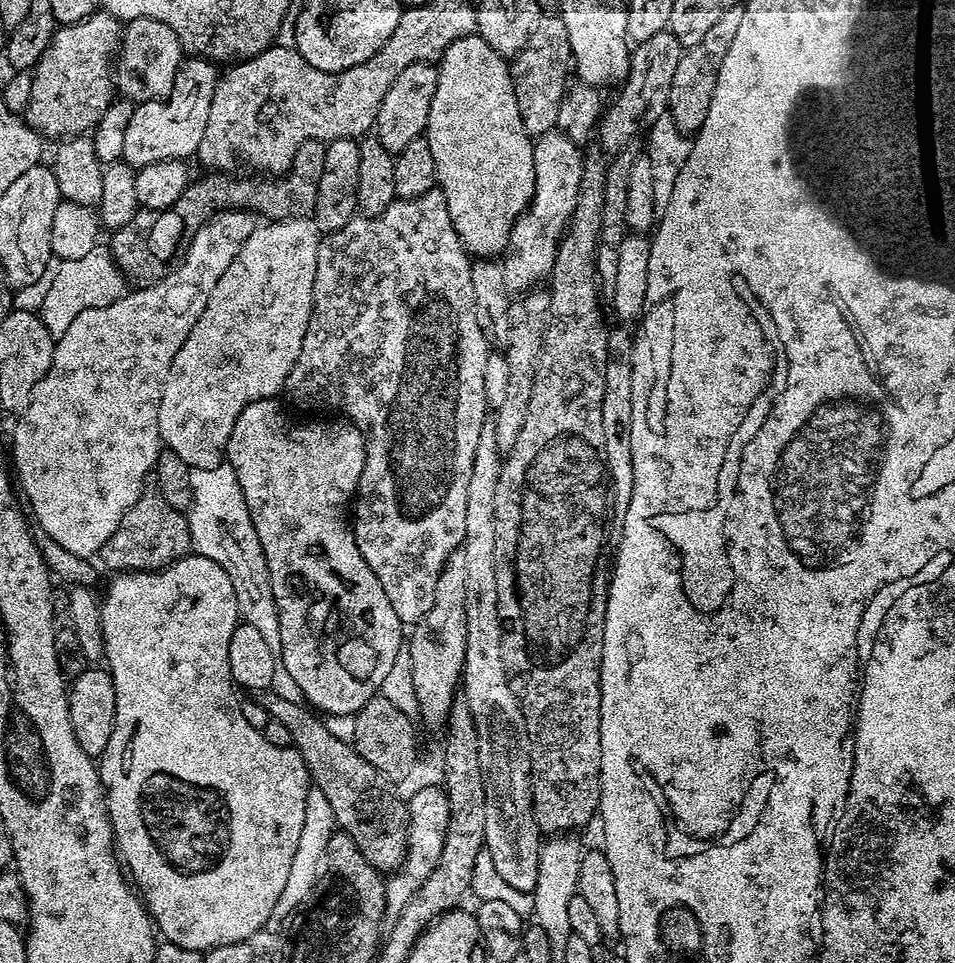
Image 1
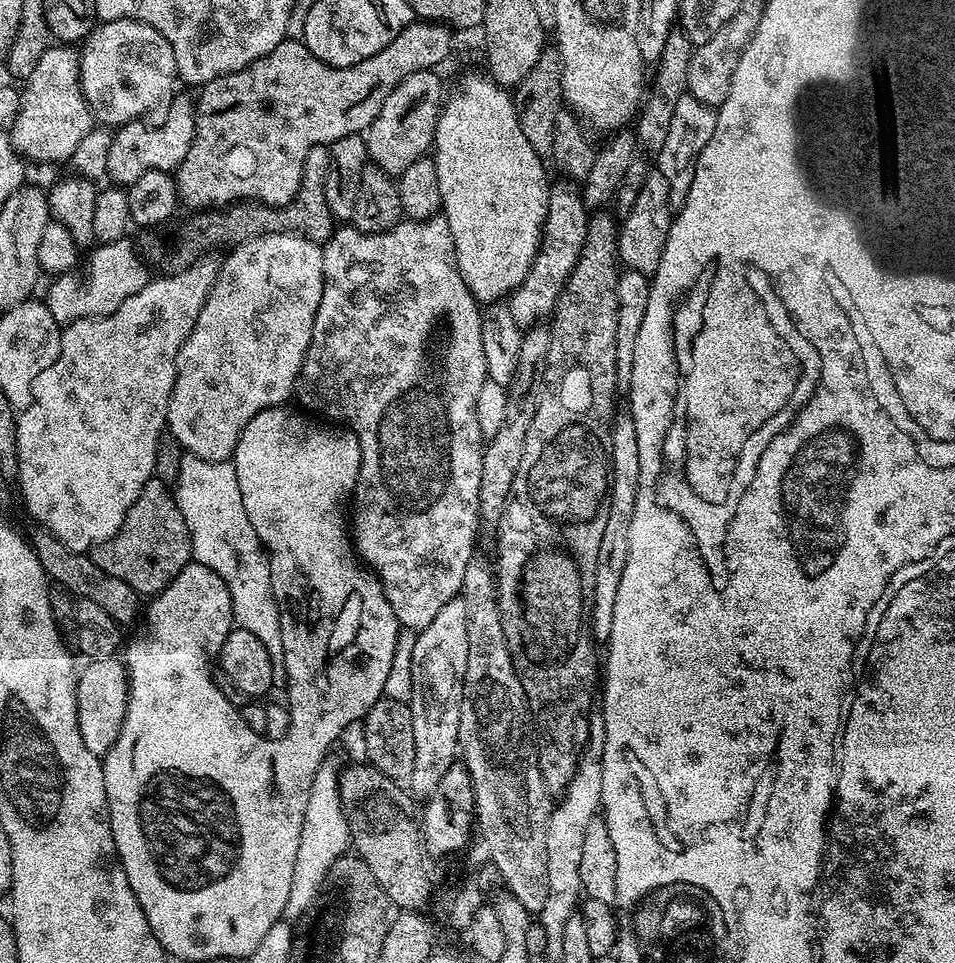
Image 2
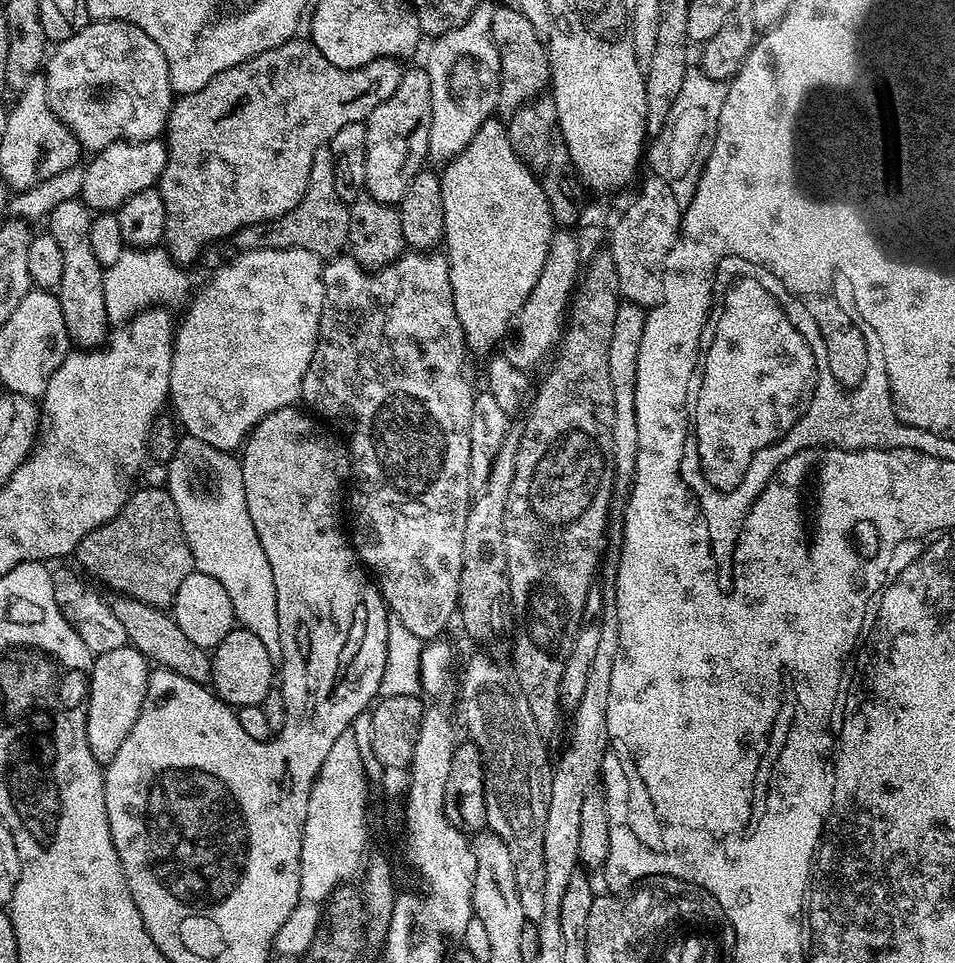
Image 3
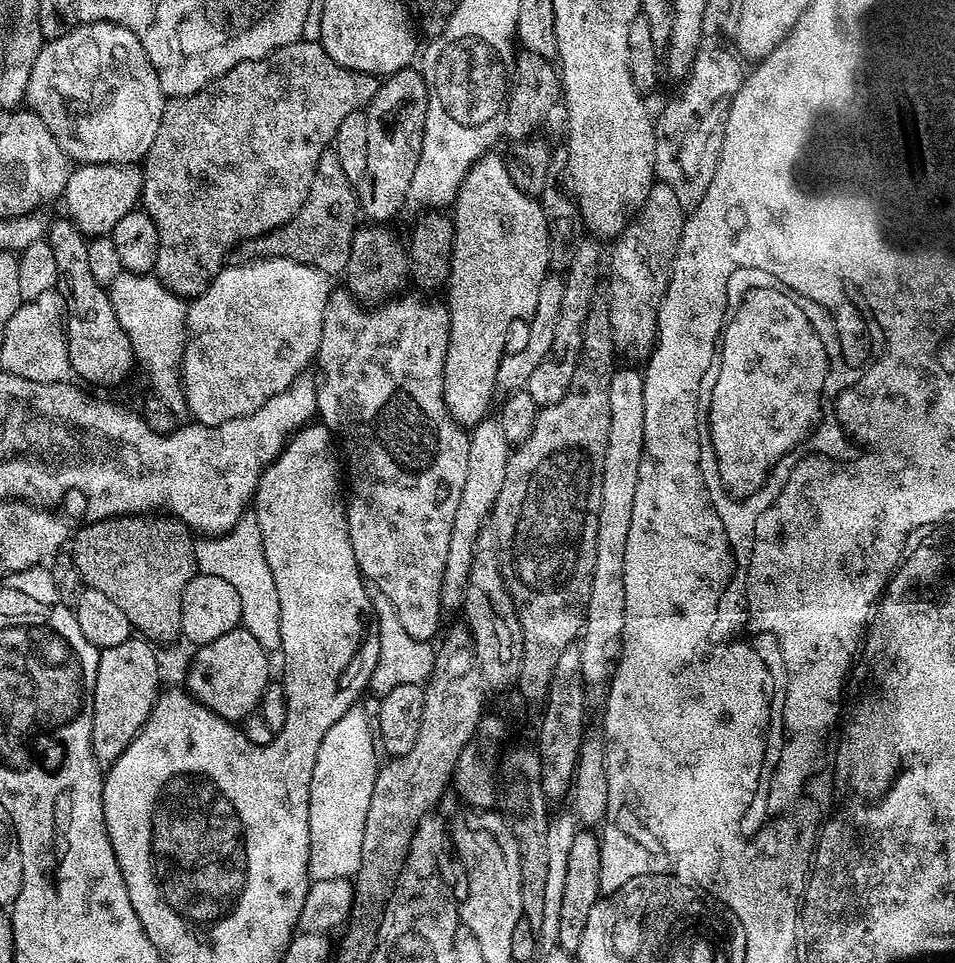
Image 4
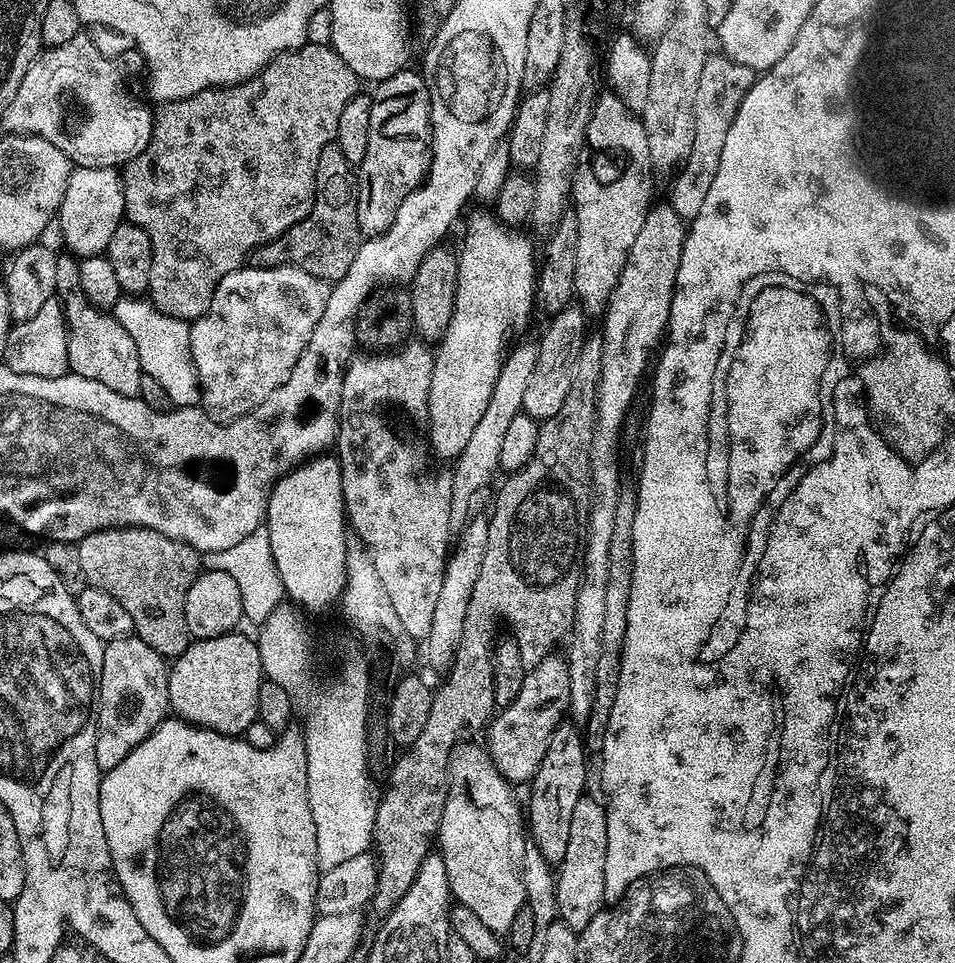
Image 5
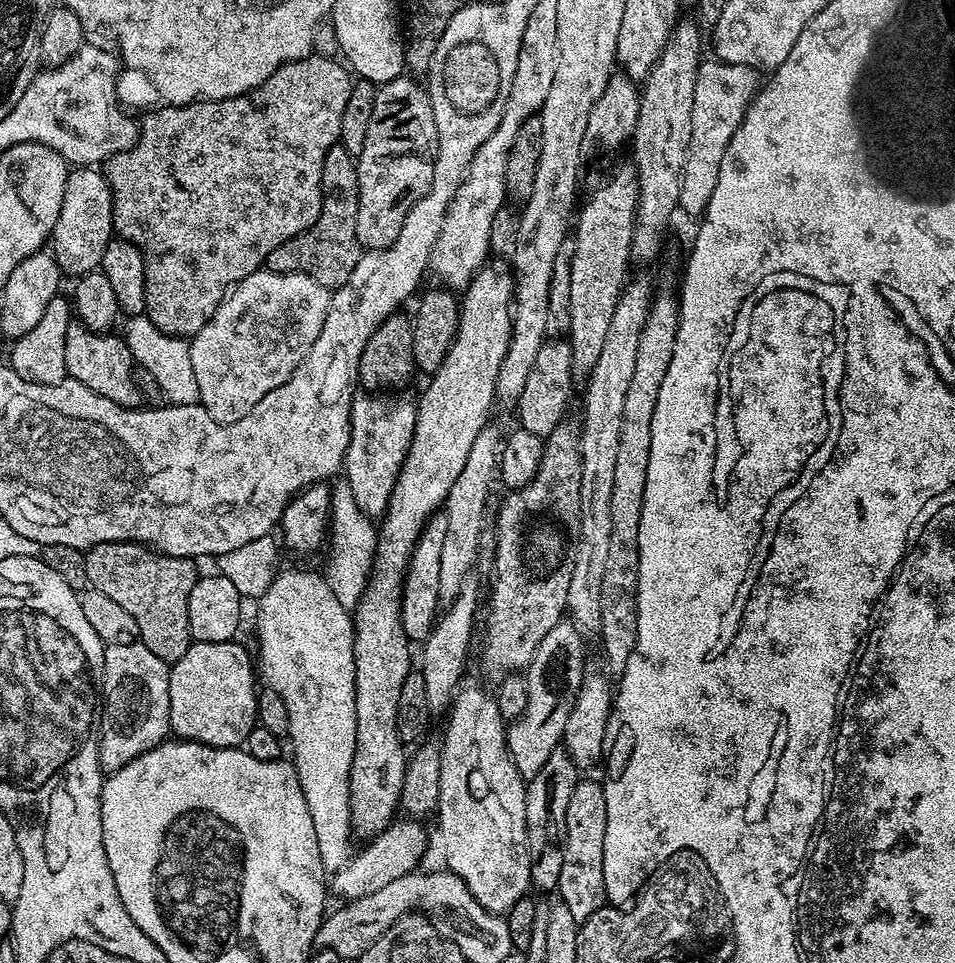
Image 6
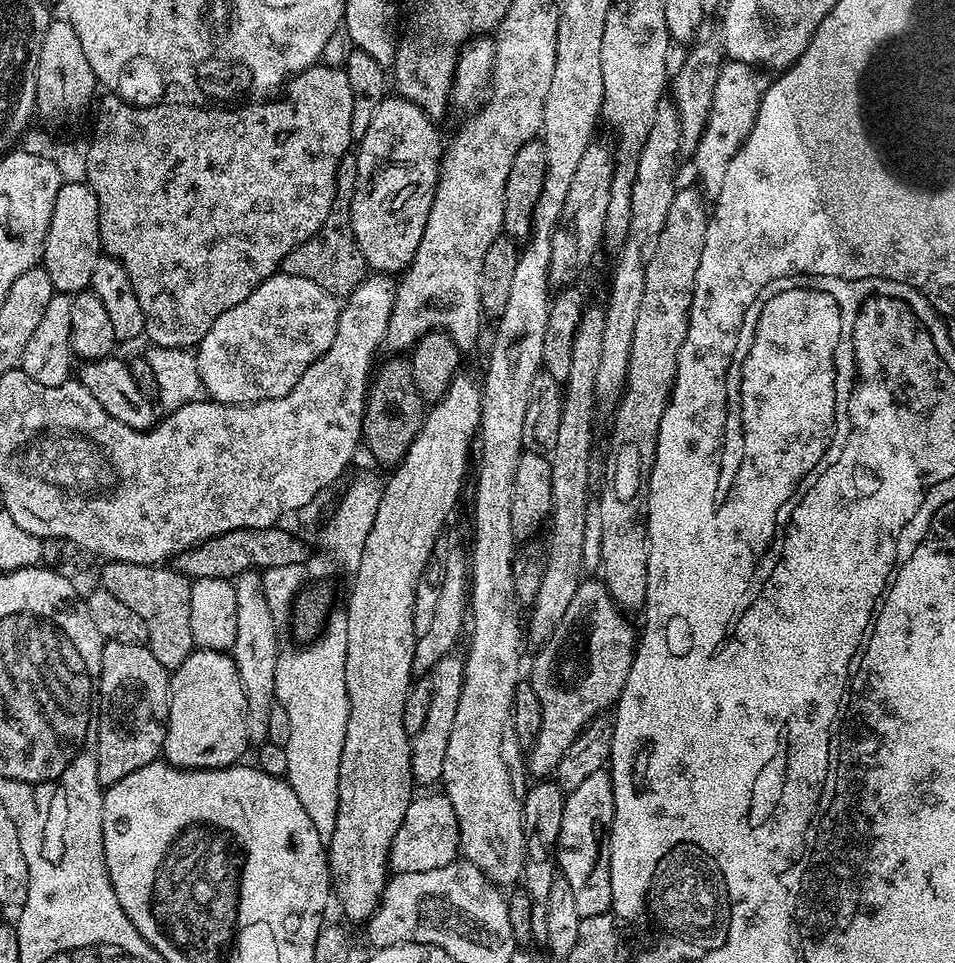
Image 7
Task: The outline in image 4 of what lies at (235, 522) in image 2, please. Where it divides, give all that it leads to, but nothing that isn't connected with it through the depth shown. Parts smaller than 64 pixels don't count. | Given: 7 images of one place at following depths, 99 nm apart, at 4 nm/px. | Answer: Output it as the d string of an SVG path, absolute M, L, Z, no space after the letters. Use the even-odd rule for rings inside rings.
M245 511L240 521L221 536L204 536L195 541L196 566L205 576L222 578L240 603L239 623L250 636L262 642L265 653L275 653L280 646L280 603L274 586L274 574L266 562L262 530L255 511Z

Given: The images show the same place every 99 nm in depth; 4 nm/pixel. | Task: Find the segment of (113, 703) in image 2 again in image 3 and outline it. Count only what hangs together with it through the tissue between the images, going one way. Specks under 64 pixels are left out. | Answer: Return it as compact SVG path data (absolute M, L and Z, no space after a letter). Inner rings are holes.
M131 646L101 652L93 659L88 678L86 742L90 742L90 754L94 754L101 766L114 762L114 754L118 754L122 742L126 742L126 734L134 730L134 722L138 722L138 714L142 714L149 675L148 659Z

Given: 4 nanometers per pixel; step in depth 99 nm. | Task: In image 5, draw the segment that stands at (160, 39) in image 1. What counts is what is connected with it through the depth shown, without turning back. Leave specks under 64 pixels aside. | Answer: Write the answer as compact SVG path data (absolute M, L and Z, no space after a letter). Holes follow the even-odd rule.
M81 34L70 38L70 42L62 42L53 48L44 48L40 55L32 61L30 70L26 70L26 75L22 78L22 86L18 86L18 95L14 97L14 102L10 102L10 106L6 110L6 114L2 118L4 124L3 131L8 134L23 134L25 136L41 136L46 138L46 142L50 142L54 146L58 146L58 150L62 150L62 154L66 154L73 165L78 168L114 168L119 169L121 166L129 164L134 158L138 158L146 150L146 146L152 140L152 117L153 109L147 108L138 97L132 93L132 88L128 85L128 80L124 77L124 72L112 60L107 60L100 53L100 48L91 40L87 34Z

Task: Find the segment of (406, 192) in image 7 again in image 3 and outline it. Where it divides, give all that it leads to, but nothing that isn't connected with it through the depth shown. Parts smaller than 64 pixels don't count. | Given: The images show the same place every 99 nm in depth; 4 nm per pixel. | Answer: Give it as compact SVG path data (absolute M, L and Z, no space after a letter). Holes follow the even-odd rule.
M423 67L408 68L398 90L382 102L366 118L366 182L367 195L378 202L399 205L400 199L410 190L410 182L425 167L424 160L429 159L430 118L432 117L432 98L430 78Z

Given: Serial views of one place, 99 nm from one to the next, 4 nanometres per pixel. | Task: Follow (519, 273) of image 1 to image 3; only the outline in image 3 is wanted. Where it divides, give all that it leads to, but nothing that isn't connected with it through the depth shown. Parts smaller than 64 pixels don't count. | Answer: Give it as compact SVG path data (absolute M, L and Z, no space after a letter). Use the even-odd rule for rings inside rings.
M568 230L553 231L546 262L542 262L542 274L538 274L538 282L534 282L534 290L530 290L530 298L526 298L514 324L516 353L511 353L510 359L517 367L531 369L531 364L538 363L548 351L549 353L553 351L565 327L566 313L582 274L581 270L582 261L578 254L575 235Z

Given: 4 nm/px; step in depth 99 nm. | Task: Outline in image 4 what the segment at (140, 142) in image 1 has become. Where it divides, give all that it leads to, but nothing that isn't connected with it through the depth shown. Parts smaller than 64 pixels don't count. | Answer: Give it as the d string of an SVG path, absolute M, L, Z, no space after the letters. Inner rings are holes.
M73 163L62 208L68 215L67 225L79 233L81 240L103 240L127 212L136 208L136 191L140 174L135 164L77 164Z

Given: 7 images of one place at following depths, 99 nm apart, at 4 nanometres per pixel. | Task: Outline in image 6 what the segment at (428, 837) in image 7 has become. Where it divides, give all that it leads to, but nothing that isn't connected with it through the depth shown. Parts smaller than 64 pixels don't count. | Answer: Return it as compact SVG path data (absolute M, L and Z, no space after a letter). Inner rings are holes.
M416 818L397 819L389 824L384 832L371 837L364 849L357 851L346 866L342 866L330 876L330 892L341 896L341 901L347 902L366 898L366 894L374 894L374 890L382 890L394 878L402 878L406 874L417 871L421 867L420 859L428 848L428 832L421 821Z

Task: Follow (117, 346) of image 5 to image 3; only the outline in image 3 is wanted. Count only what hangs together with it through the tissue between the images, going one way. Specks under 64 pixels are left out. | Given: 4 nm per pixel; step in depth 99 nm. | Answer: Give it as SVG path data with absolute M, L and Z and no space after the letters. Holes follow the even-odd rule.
M79 198L54 206L54 210L50 210L46 217L47 235L52 236L62 249L62 282L58 295L62 314L66 318L68 338L80 350L99 348L110 335L110 323L103 297L105 269L100 267L98 258L94 258L94 249L90 246L90 226L93 219L93 209Z

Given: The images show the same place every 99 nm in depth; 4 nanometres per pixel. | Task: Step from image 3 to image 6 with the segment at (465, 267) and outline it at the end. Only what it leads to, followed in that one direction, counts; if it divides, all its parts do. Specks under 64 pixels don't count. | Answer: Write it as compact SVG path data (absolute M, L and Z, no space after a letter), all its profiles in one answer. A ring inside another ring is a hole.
M485 266L476 273L476 277L463 289L459 301L460 321L454 342L436 372L431 373L424 393L418 396L416 405L416 425L410 450L404 459L402 470L396 479L394 490L388 499L388 509L382 513L378 524L376 557L372 563L372 573L368 576L366 590L360 595L354 609L354 666L356 667L356 745L354 762L350 772L350 814L352 826L357 837L371 838L387 830L393 823L400 808L402 782L406 778L408 756L406 745L398 734L398 698L402 694L402 682L406 682L408 673L414 668L413 645L402 630L402 594L404 593L404 573L414 554L416 544L424 533L428 519L443 509L450 494L450 486L458 478L466 458L474 446L474 438L490 423L488 416L492 404L497 403L496 383L502 358L512 337L512 302L514 299L514 276L504 268Z

